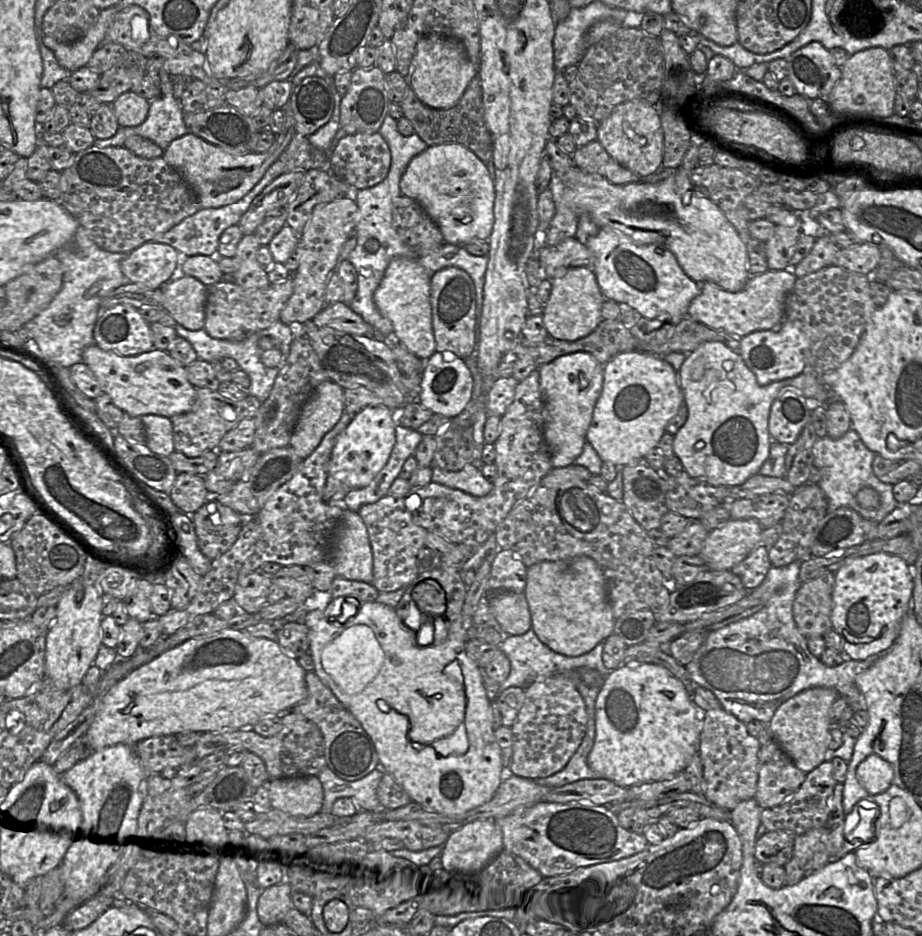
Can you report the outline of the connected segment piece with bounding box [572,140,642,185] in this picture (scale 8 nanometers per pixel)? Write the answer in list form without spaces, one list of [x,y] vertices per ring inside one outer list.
[[[597,140],[576,148],[572,158],[575,166],[587,173],[597,174],[615,185],[642,181],[642,177],[612,159]]]

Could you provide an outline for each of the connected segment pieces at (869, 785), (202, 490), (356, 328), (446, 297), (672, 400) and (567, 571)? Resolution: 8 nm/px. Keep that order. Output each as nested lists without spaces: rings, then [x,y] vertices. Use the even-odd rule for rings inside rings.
[[[871,754],[858,765],[856,777],[869,794],[881,794],[891,785],[893,767],[880,756]]]
[[[186,472],[176,475],[169,495],[173,503],[185,514],[193,514],[210,499],[203,477]]]
[[[342,301],[326,305],[312,321],[319,327],[331,327],[369,338],[382,338],[370,324]]]
[[[446,267],[432,273],[430,302],[436,352],[450,353],[466,360],[477,346],[476,291],[472,278],[457,267]]]
[[[637,351],[616,355],[603,365],[602,393],[595,405],[586,441],[596,450],[603,462],[627,466],[634,464],[654,449],[666,432],[666,426],[684,403],[684,394],[678,384],[676,370],[663,357]]]
[[[590,557],[570,561],[541,561],[527,569],[524,594],[532,629],[552,651],[580,656],[591,651],[614,631],[616,619],[609,601],[602,569]]]

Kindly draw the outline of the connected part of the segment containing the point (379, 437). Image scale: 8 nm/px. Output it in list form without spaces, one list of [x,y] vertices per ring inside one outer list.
[[[369,406],[355,414],[332,450],[328,477],[348,489],[367,486],[388,462],[396,442],[396,419],[396,412],[386,406]]]

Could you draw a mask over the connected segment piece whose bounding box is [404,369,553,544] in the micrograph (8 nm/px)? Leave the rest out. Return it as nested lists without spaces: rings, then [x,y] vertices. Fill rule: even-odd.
[[[538,369],[519,381],[514,400],[501,417],[500,434],[494,446],[497,477],[487,495],[476,497],[435,482],[411,488],[404,502],[413,522],[453,544],[470,541],[478,530],[495,533],[516,502],[526,497],[553,469],[544,440],[543,396]]]

